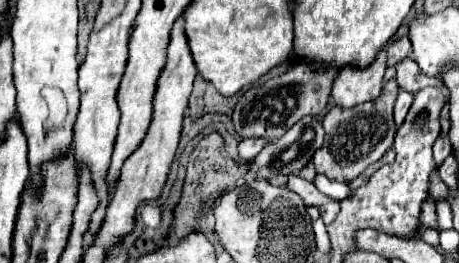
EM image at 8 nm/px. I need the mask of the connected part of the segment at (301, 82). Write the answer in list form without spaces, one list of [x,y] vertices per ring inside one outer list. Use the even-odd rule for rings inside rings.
[[[298,62],[286,74],[270,78],[262,84],[252,86],[244,92],[232,112],[232,122],[240,138],[264,138],[266,142],[278,140],[286,130],[290,130],[302,116],[318,116],[330,100],[330,84],[336,78],[334,68],[314,72],[308,64]]]

